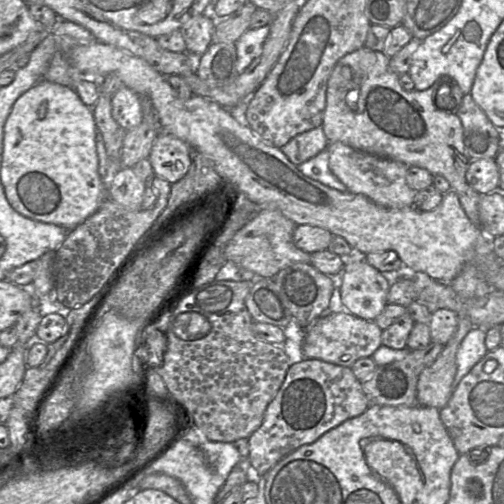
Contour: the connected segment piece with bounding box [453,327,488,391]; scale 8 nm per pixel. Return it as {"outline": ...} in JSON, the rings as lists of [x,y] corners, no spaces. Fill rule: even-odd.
{"outline":[[[473,327],[462,340],[456,353],[456,375],[453,381],[453,391],[461,379],[488,352],[485,346],[486,330]]]}

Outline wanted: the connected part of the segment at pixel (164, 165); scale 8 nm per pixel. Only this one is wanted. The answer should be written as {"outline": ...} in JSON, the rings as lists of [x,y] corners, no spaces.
{"outline":[[[161,131],[148,156],[154,175],[170,184],[181,180],[191,165],[190,147],[178,137]]]}

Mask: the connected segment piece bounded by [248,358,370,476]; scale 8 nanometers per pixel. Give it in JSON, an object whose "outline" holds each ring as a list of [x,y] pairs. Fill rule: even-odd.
{"outline":[[[307,358],[292,364],[279,391],[267,406],[261,426],[248,438],[250,465],[259,475],[265,476],[282,458],[300,446],[314,442],[344,421],[363,414],[369,406],[370,402],[364,393],[362,381],[355,377],[351,367]]]}

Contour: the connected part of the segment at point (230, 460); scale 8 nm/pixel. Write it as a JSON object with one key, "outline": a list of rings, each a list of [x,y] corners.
{"outline":[[[193,427],[183,438],[199,446],[208,457],[209,463],[222,477],[227,477],[233,467],[243,459],[232,442],[209,440],[197,428]]]}

